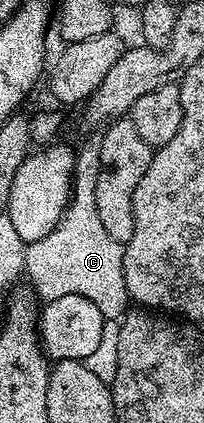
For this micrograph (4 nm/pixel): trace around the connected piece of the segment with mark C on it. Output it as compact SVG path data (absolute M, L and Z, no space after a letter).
M92 136L77 152L76 163L73 169L72 197L68 200L68 209L64 218L46 235L46 239L27 242L25 251L24 273L32 280L31 288L41 302L47 303L54 299L62 299L62 295L82 295L82 299L90 299L96 304L98 311L106 319L120 319L130 308L130 298L127 293L126 277L124 271L124 245L110 239L102 218L98 216L98 199L95 198L97 190L98 173L101 171L101 136Z

